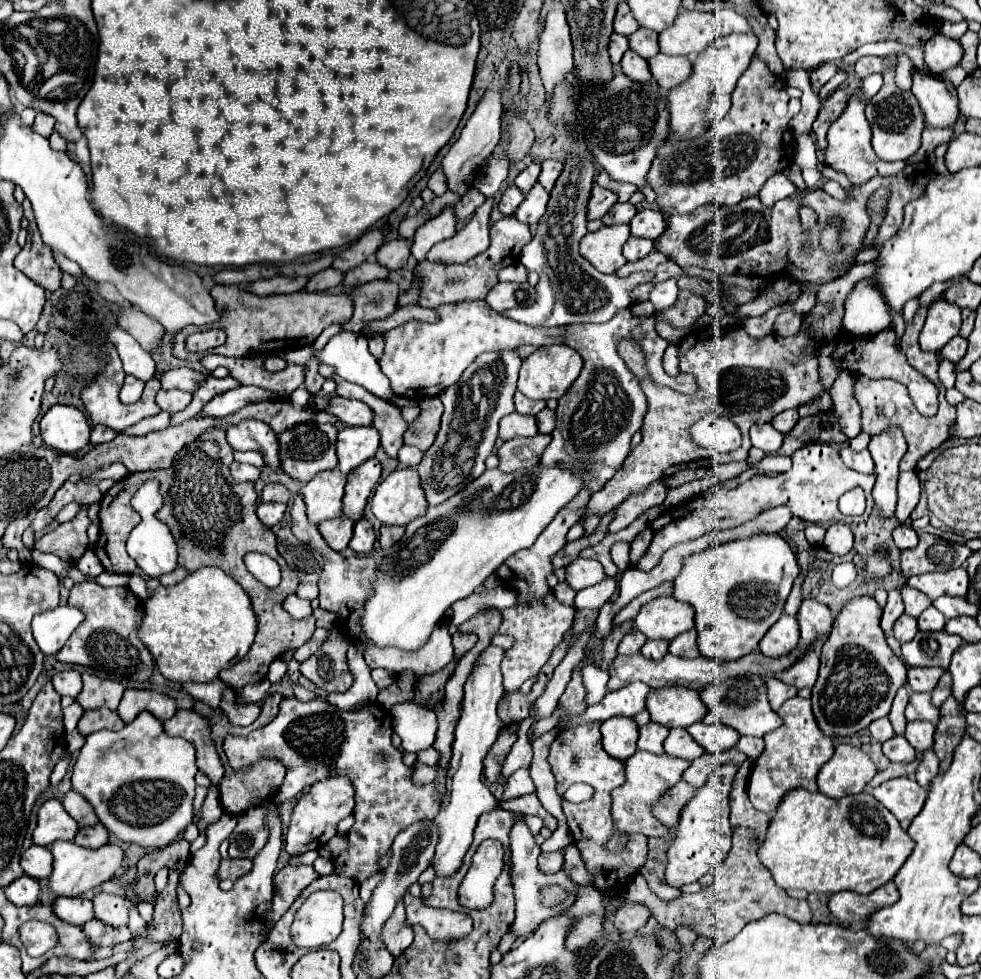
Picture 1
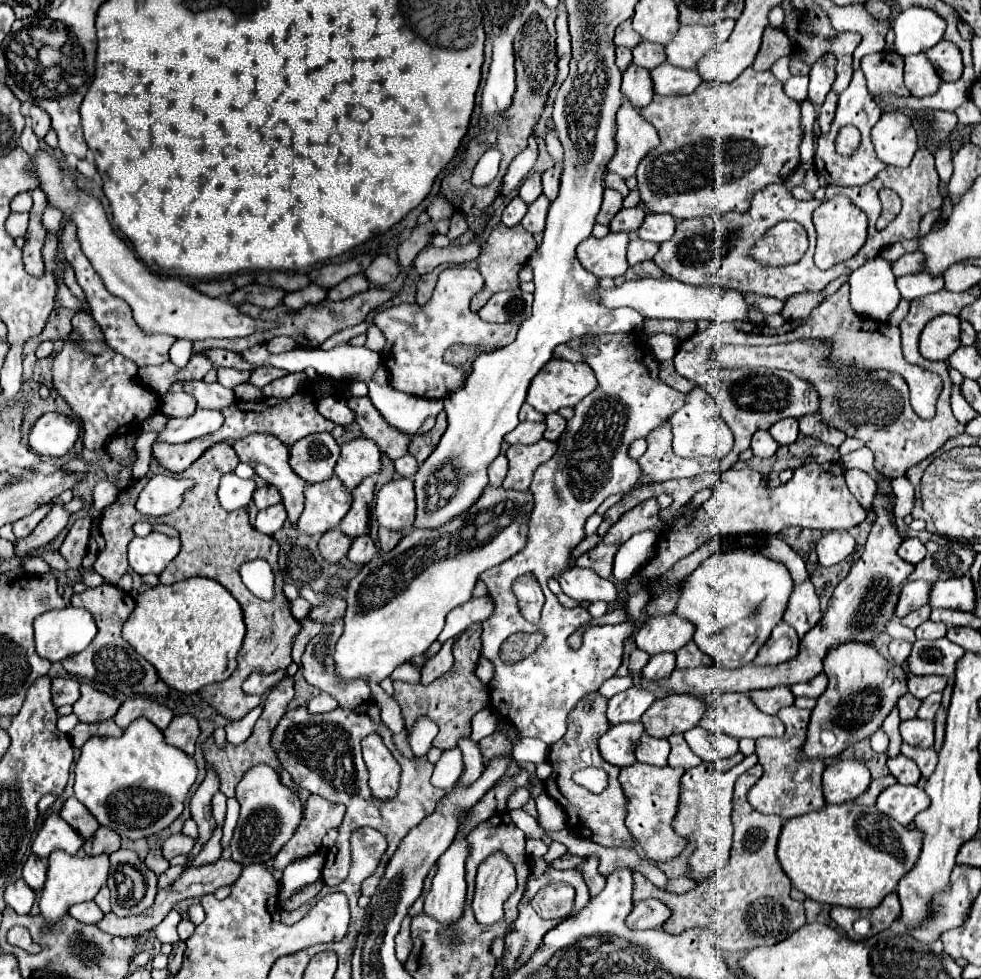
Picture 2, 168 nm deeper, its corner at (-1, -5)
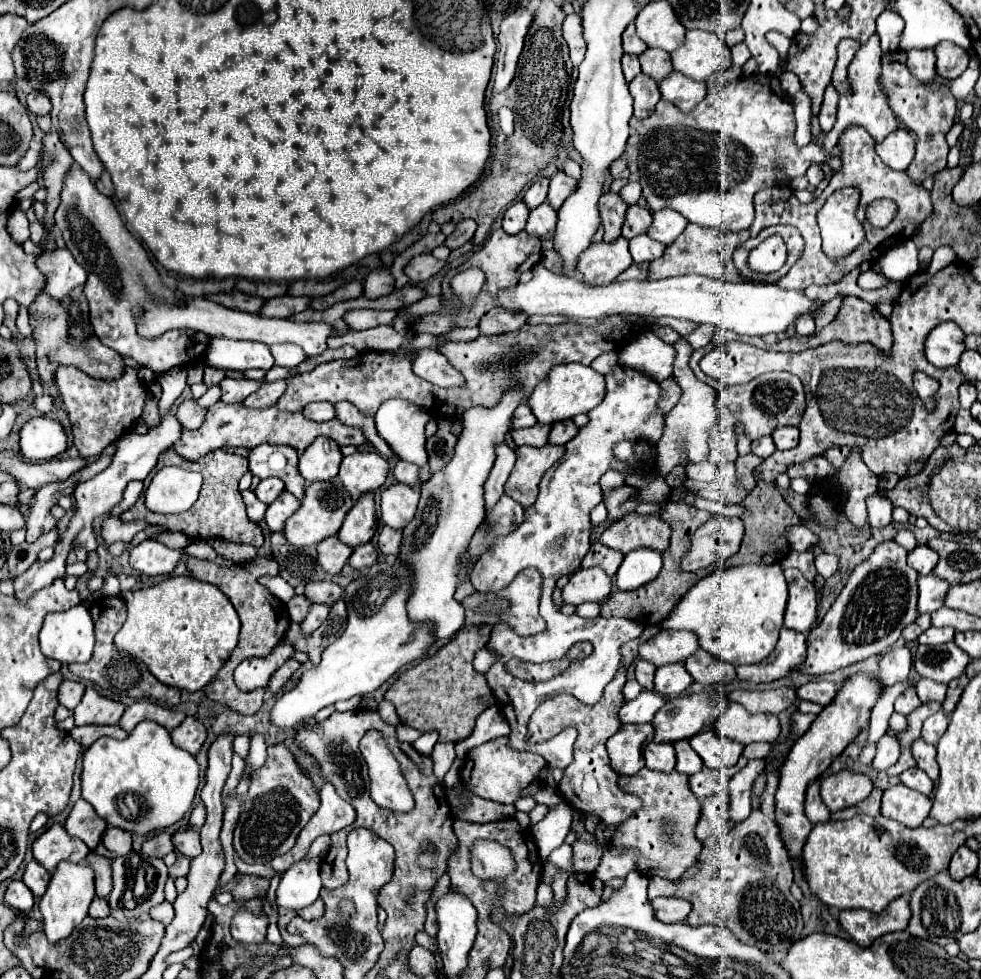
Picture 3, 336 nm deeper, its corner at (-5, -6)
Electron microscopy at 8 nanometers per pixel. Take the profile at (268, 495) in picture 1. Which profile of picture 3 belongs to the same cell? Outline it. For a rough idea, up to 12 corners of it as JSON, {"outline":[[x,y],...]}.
{"outline":[[265,478],[255,488],[261,502],[271,504],[283,492],[279,478]]}

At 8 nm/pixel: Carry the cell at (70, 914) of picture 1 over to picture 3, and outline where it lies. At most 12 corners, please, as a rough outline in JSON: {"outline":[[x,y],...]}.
{"outline":[[105,898],[91,902],[89,916],[105,918],[109,916],[109,904]]}

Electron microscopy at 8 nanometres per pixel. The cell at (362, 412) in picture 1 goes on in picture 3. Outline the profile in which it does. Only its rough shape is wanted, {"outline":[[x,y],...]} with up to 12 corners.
{"outline":[[331,402],[307,404],[301,414],[315,422],[335,418]]}

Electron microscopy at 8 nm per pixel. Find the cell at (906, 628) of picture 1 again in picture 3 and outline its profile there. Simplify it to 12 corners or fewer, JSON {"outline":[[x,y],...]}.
{"outline":[[895,648],[879,660],[881,688],[905,682],[911,670],[909,648]]}

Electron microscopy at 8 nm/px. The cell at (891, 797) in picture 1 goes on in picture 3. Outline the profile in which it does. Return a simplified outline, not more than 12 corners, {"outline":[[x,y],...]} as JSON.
{"outline":[[901,782],[883,792],[881,814],[909,828],[929,816],[931,798]]}

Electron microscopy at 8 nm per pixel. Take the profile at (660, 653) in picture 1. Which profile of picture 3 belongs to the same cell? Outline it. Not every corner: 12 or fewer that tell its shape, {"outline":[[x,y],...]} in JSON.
{"outline":[[683,664],[659,666],[655,692],[669,698],[685,692],[693,678]]}

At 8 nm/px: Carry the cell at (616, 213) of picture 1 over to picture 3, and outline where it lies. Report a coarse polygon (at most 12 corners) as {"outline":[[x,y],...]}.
{"outline":[[639,204],[629,206],[623,236],[631,240],[647,232],[651,212]]}

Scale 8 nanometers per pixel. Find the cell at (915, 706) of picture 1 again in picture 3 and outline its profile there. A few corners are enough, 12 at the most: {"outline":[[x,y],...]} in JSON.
{"outline":[[913,686],[895,700],[895,712],[911,714],[919,706]]}

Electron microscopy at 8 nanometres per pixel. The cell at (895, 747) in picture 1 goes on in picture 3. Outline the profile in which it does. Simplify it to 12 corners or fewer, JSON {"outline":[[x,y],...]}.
{"outline":[[919,768],[901,774],[901,782],[929,796],[933,782]]}

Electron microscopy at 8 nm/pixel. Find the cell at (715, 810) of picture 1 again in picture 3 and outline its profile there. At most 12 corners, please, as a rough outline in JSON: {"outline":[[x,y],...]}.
{"outline":[[765,760],[749,764],[727,784],[731,792],[729,818],[749,816],[753,782]]}

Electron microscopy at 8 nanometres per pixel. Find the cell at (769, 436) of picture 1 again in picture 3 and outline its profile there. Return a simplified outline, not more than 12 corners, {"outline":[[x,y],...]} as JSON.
{"outline":[[773,438],[753,440],[751,452],[759,458],[769,458],[775,452]]}

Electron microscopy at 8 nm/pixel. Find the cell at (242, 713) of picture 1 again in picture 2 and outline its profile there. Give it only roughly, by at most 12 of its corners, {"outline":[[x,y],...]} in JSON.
{"outline":[[255,707],[239,721],[231,721],[227,731],[229,743],[243,743],[261,715]]}

